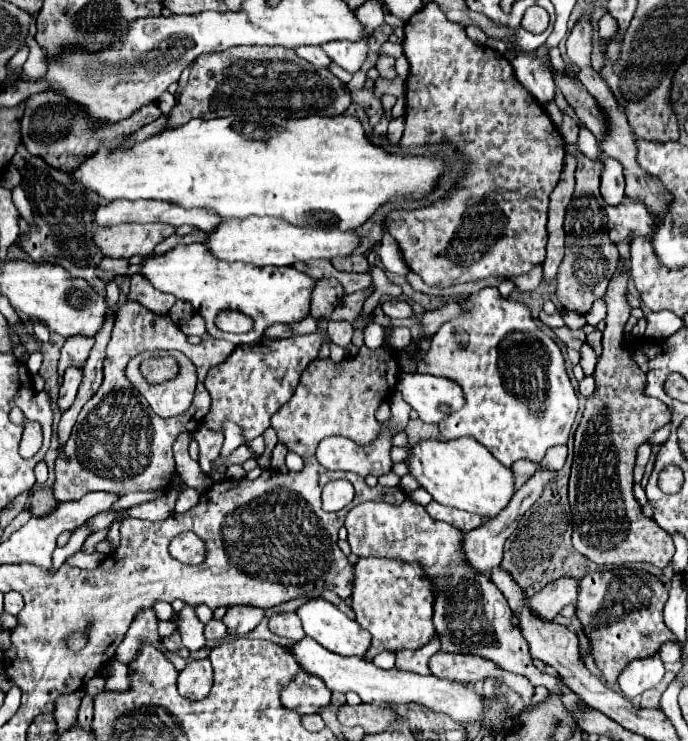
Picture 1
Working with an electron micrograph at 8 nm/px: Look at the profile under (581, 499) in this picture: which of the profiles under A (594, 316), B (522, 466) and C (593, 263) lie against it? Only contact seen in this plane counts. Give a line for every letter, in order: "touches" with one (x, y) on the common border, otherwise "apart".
A: touches (606, 307)
B: apart
C: touches (611, 279)

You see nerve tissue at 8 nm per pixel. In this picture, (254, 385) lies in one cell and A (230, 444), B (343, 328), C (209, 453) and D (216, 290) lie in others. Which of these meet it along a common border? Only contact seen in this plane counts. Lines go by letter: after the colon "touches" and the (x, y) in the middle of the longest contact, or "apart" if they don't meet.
A: touches (237, 426)
B: touches (326, 331)
C: touches (211, 429)
D: touches (251, 343)

